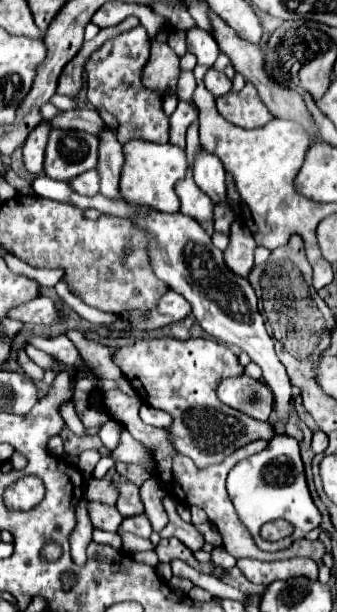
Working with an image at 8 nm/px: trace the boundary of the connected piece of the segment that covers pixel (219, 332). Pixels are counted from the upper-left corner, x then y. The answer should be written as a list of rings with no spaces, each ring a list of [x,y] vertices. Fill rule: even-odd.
[[[153,212],[133,222],[153,234],[153,242],[149,246],[149,258],[157,278],[167,282],[171,290],[179,292],[191,302],[193,316],[199,320],[201,328],[221,342],[239,346],[249,354],[249,358],[257,366],[261,366],[263,380],[273,390],[277,412],[281,416],[281,422],[285,424],[291,404],[291,382],[285,372],[285,366],[279,362],[273,350],[273,340],[265,330],[265,322],[257,310],[257,296],[249,280],[233,274],[225,266],[223,252],[211,244],[211,236],[199,226],[197,220],[181,212],[175,214]]]

